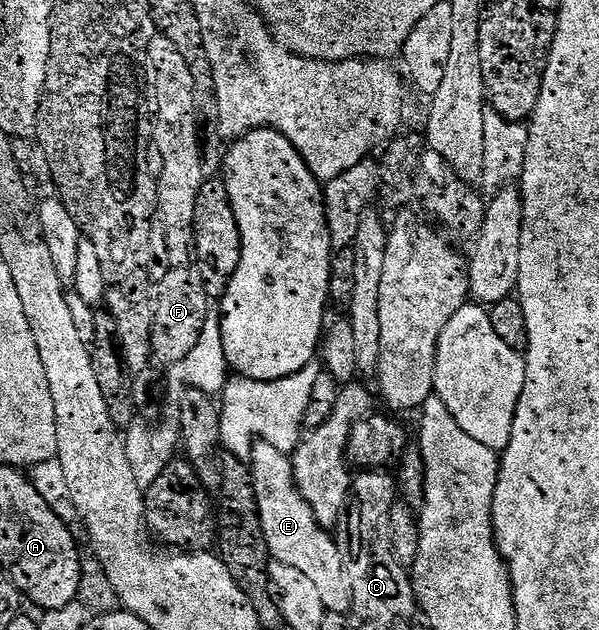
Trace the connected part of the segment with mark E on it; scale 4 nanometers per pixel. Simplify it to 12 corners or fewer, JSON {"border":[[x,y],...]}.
{"border":[[256,440],[249,468],[268,554],[326,612],[352,608],[334,536],[297,491],[288,454]]}

